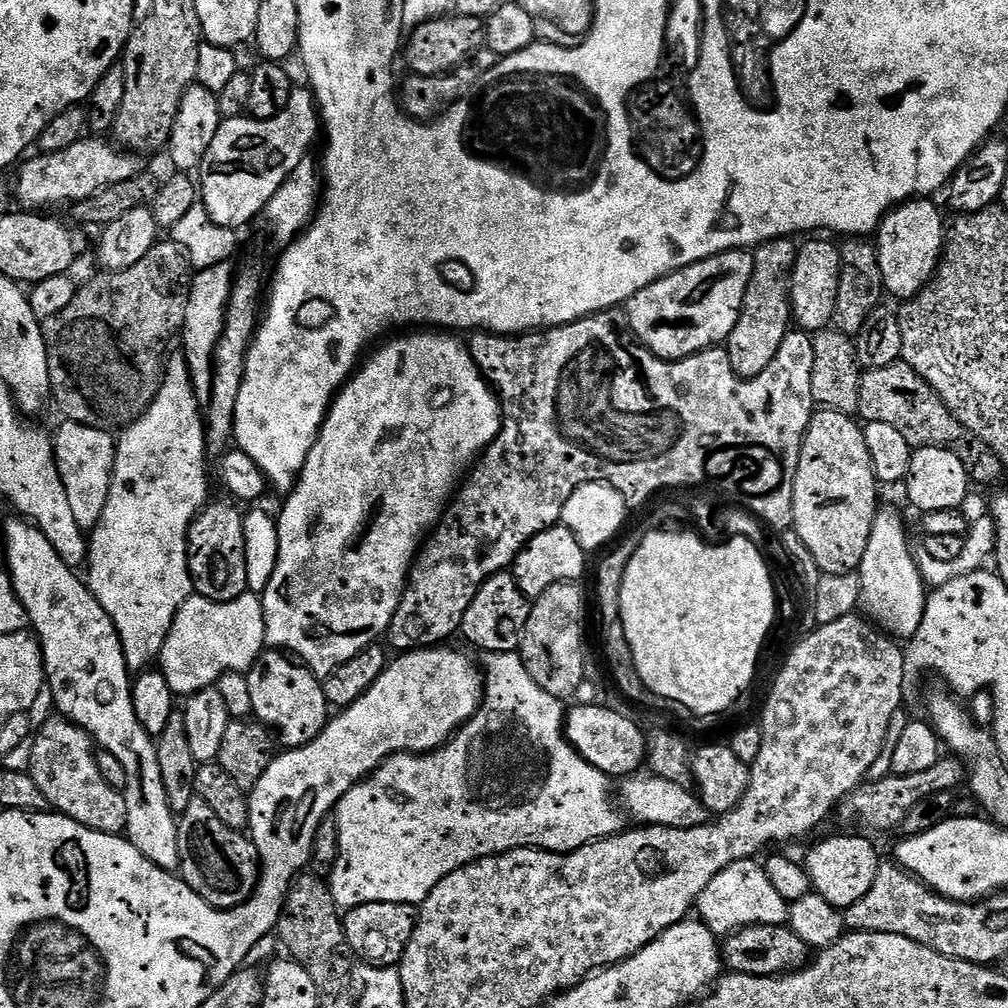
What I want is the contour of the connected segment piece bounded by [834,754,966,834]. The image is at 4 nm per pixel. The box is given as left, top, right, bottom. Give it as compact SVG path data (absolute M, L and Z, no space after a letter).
M942 756L934 766L917 774L891 774L878 781L868 780L854 789L845 800L840 801L834 816L845 824L845 829L859 830L864 834L872 832L888 832L891 828L899 829L903 819L910 810L918 806L918 802L936 793L955 791L966 780L966 764L957 756Z

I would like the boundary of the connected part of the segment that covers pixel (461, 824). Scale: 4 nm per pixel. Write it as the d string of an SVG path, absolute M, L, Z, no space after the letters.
M493 652L485 655L483 659L484 698L480 701L480 708L444 747L436 749L435 752L391 756L371 776L355 784L336 805L334 815L338 822L340 853L336 856L336 864L330 873L330 887L337 908L347 910L370 902L398 902L419 906L428 897L430 890L434 890L434 886L442 882L442 878L446 878L462 866L481 860L483 856L513 852L516 848L540 848L543 852L573 852L582 846L593 844L596 840L605 840L608 836L625 831L626 824L620 817L621 809L616 809L608 801L612 796L612 788L608 785L611 784L609 776L602 774L602 770L590 766L590 762L586 762L586 758L577 754L574 746L568 741L564 731L565 705L560 705L563 703L557 697L546 694L546 690L536 685L534 678L530 678L522 658L516 652Z

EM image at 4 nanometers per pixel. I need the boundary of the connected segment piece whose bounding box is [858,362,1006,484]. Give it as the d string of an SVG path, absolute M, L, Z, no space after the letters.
M897 362L889 367L870 368L861 375L860 389L858 390L858 416L864 422L886 422L886 426L894 426L894 430L902 433L902 438L917 448L948 448L957 458L968 466L968 475L973 481L980 484L996 484L1000 475L1005 475L1006 470L1002 462L990 449L978 446L977 441L962 427L958 418L942 402L942 398L936 391L922 379L913 368L903 362Z

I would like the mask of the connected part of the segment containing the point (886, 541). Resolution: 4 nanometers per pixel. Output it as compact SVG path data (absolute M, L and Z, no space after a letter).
M884 509L877 511L870 543L866 546L858 575L862 582L859 609L863 615L872 619L893 639L911 639L921 626L928 588L914 560L904 526L896 513Z

